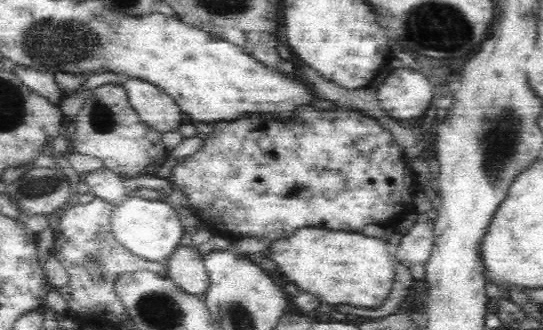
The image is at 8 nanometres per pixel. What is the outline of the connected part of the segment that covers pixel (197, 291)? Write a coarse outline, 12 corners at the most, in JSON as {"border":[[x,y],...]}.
{"border":[[196,247],[169,258],[168,278],[204,299],[208,273]]}

